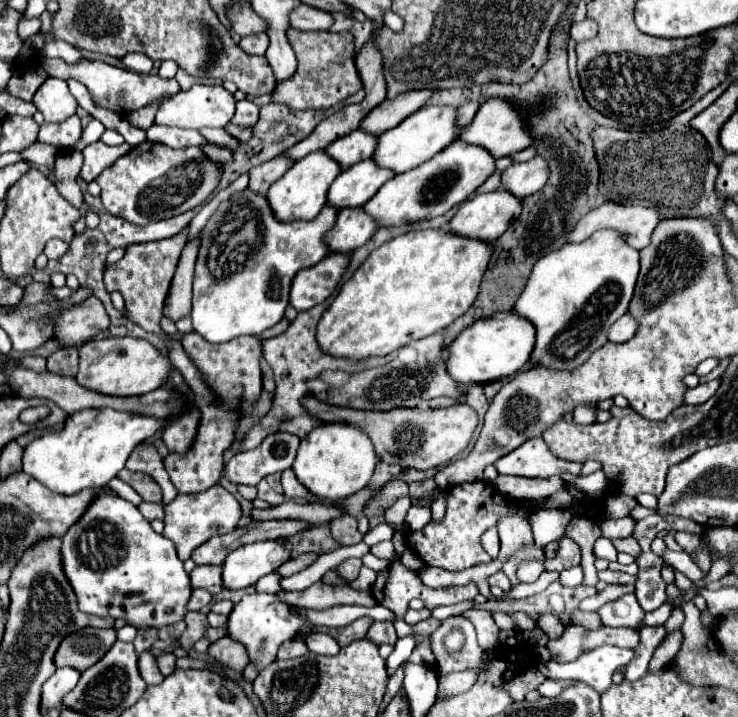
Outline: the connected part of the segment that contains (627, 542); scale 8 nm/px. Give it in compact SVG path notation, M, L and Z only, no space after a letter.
M633 537L611 539L611 543L615 545L615 549L617 549L619 553L629 553L629 555L633 555L633 557L637 557L637 555L641 553L641 549L639 549L639 545L637 545L637 541L635 541Z

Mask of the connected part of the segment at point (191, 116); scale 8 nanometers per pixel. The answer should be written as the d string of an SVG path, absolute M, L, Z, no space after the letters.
M193 85L189 91L181 91L171 99L165 99L159 109L155 123L171 125L183 129L201 129L201 127L225 127L235 113L235 99L221 85Z

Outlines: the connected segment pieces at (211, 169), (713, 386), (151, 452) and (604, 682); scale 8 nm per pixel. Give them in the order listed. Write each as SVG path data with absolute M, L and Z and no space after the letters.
M143 141L113 167L105 169L105 173L99 175L97 183L101 185L103 207L111 215L135 225L149 225L201 205L217 187L221 173L221 165L209 161L201 145L171 149L161 143Z
M715 379L715 381L709 381L705 385L697 385L693 389L687 389L685 397L683 397L683 405L701 405L701 403L705 403L719 389L719 383L721 383L721 379Z
M147 443L139 445L139 447L133 451L133 455L129 457L127 469L131 469L131 471L143 471L143 473L153 475L155 481L157 481L157 483L161 485L161 489L163 489L163 505L165 505L165 503L171 503L171 501L175 499L177 489L171 485L169 475L167 475L165 467L163 467L163 461L161 461L161 457L157 455L157 451L155 451L153 445L147 445Z
M613 645L597 647L581 655L573 663L539 663L537 669L545 679L579 679L591 685L599 695L611 687L611 675L617 667L627 665L633 659L631 649L621 649Z

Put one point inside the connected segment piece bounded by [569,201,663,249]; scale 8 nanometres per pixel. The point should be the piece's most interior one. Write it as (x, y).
(636, 224)

